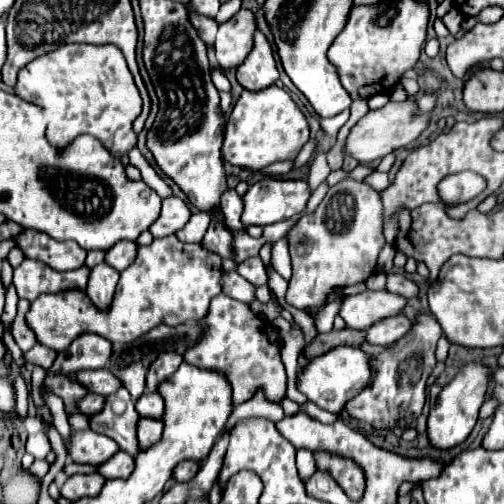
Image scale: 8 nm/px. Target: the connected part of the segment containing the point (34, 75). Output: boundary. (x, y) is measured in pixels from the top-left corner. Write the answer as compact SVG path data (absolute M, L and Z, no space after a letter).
M65 44L63 48L27 64L27 68L19 72L15 92L23 100L53 112L53 144L57 146L71 142L79 134L99 138L111 154L117 154L117 158L135 146L137 134L131 126L141 112L141 96L123 54L111 44L103 48L91 44Z

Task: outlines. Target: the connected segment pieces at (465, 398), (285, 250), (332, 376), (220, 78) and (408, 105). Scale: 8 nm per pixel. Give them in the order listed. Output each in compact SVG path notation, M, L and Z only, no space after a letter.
M477 360L465 364L457 372L457 376L441 390L441 394L437 398L437 406L431 408L431 412L429 412L427 434L429 434L431 446L435 446L439 450L449 450L449 448L461 444L469 436L469 432L473 430L473 426L477 422L479 408L485 402L491 380L493 380L493 374L491 374L489 366L483 362L477 362Z
M285 238L273 244L271 266L273 266L285 280L289 281L291 278L291 258L289 258L289 244L287 244Z
M341 346L325 356L317 356L309 360L307 366L303 366L297 372L297 390L307 396L309 402L317 404L319 408L325 408L329 412L339 414L343 410L343 404L355 396L355 392L363 390L367 386L367 380L371 378L371 366L369 366L369 354L365 354L361 348L353 346Z
M211 68L211 78L213 78L213 84L215 84L215 88L217 90L225 90L225 92L229 92L229 80L227 80L227 76L223 74L223 70L219 70L219 68Z
M411 100L405 102L387 102L383 108L379 110L369 110L349 132L347 140L345 140L345 154L355 158L357 162L365 164L365 162L373 162L377 158L387 156L389 152L411 144L413 140L417 140L417 136L425 130L427 126L427 116L417 114L417 108Z

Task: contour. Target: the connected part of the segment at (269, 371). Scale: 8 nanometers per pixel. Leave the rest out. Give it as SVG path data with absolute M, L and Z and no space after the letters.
M219 294L211 300L207 316L197 324L203 328L203 334L187 346L183 360L201 370L223 374L233 390L233 406L253 398L259 388L263 388L265 398L273 404L287 398L287 374L279 352L279 332L271 322L261 320L249 304Z

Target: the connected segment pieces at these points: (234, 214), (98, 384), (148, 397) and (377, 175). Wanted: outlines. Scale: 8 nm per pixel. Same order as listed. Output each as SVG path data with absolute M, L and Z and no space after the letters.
M227 188L221 196L221 208L223 208L223 214L225 214L225 220L227 220L227 226L231 230L243 230L245 226L241 224L241 212L243 212L243 202L241 202L241 196L233 190L233 188Z
M105 368L103 370L81 370L75 374L75 380L89 392L101 394L101 396L109 396L111 392L121 388L119 380L115 380L115 376L111 376L111 372L107 372Z
M151 392L151 394L143 394L137 404L135 404L139 416L147 416L147 418L159 418L163 414L163 398L159 396L159 392Z
M375 170L371 176L367 176L365 182L367 182L371 188L375 188L377 192L383 192L383 190L389 186L387 174L385 174L385 172L377 172L377 170Z

